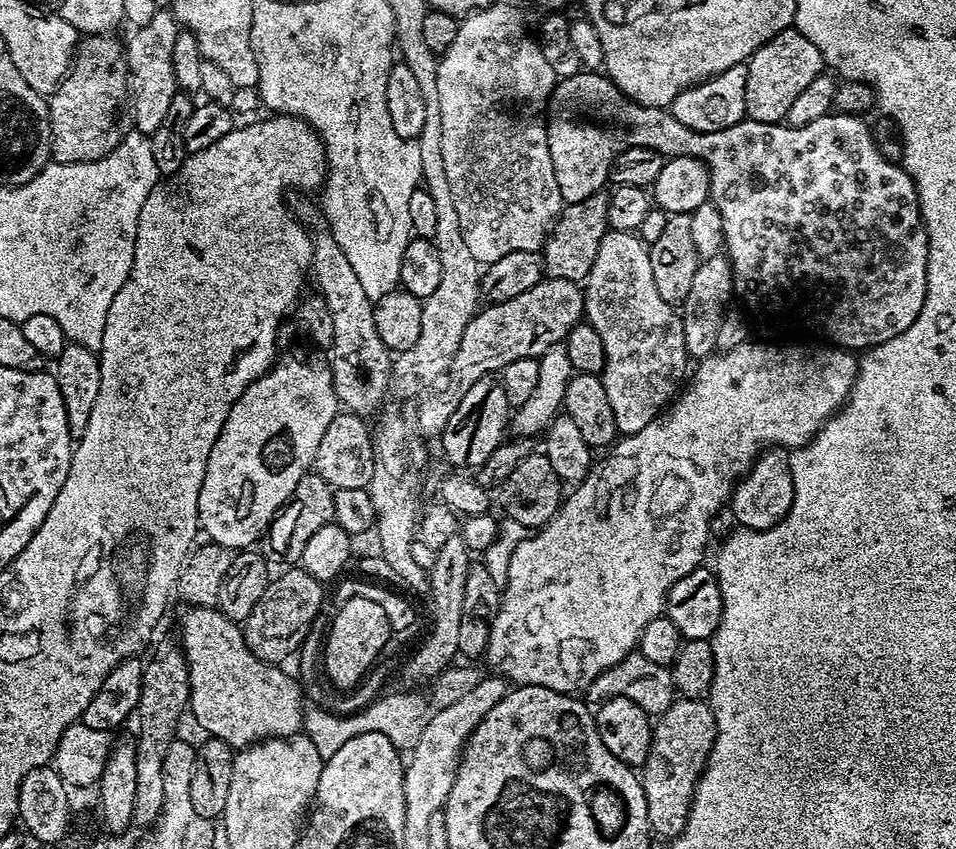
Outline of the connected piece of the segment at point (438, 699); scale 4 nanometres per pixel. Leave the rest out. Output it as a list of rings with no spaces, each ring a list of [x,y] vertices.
[[[449,666],[435,677],[432,693],[428,696],[428,701],[420,696],[415,696],[412,692],[392,692],[389,696],[381,695],[379,698],[366,705],[358,712],[343,715],[339,711],[327,712],[324,706],[312,706],[304,713],[303,731],[314,742],[314,750],[318,750],[321,760],[326,761],[334,758],[334,754],[345,742],[350,742],[350,738],[358,738],[358,734],[370,734],[371,732],[381,732],[394,742],[394,746],[401,750],[411,750],[422,738],[422,730],[426,730],[426,722],[438,714],[446,706],[454,706],[458,698],[463,698],[465,694],[470,694],[470,690],[475,686],[478,679],[468,668],[456,668]]]

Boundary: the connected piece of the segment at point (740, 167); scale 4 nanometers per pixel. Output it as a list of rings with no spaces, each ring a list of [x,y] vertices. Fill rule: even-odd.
[[[580,70],[574,76],[565,76],[556,85],[552,93],[551,103],[564,104],[557,120],[553,119],[548,125],[548,145],[550,158],[554,158],[554,174],[558,178],[558,190],[562,194],[565,205],[581,202],[590,198],[595,192],[601,191],[610,180],[612,160],[628,146],[646,146],[650,150],[658,150],[666,158],[674,156],[697,156],[704,161],[710,174],[710,201],[722,217],[724,231],[723,251],[732,267],[732,287],[735,295],[744,299],[747,311],[753,317],[761,316],[768,324],[777,324],[780,328],[809,328],[812,332],[821,332],[821,337],[827,338],[833,345],[845,350],[867,350],[875,344],[886,342],[890,338],[898,338],[902,330],[918,318],[922,310],[922,302],[926,298],[926,262],[928,261],[928,235],[924,219],[920,213],[920,195],[916,193],[914,182],[910,174],[899,163],[887,160],[880,153],[872,132],[868,129],[867,119],[860,116],[848,116],[844,112],[833,111],[818,118],[816,121],[806,122],[805,125],[793,128],[785,122],[767,124],[757,120],[739,120],[734,126],[726,126],[722,130],[713,132],[699,132],[690,130],[690,126],[682,126],[678,118],[668,108],[641,106],[635,104],[631,98],[616,89],[615,84],[607,75],[596,70]]]

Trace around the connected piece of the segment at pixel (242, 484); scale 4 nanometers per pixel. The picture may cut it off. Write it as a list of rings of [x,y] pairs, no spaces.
[[[281,355],[265,376],[260,376],[234,402],[214,450],[210,450],[210,462],[206,462],[206,478],[202,478],[202,490],[198,494],[200,528],[209,541],[233,550],[248,550],[267,533],[276,513],[292,499],[298,482],[316,463],[318,442],[326,434],[326,426],[334,422],[338,401],[334,394],[332,371],[320,360],[299,360],[296,356]]]

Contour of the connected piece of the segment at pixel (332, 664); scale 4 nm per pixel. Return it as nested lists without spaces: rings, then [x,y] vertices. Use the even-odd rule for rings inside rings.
[[[350,598],[347,607],[335,609],[334,616],[336,617],[326,629],[326,639],[323,641],[324,674],[333,689],[352,690],[381,659],[380,651],[387,646],[388,639],[393,639],[394,633],[382,607],[367,598]]]

